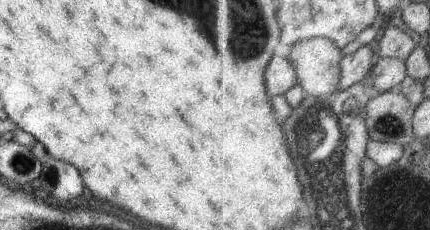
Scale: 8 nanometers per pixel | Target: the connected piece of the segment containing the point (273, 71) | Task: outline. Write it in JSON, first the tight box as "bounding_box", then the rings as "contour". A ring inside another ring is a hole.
{"bounding_box":[266,55,299,96],"contour":[[[275,55],[269,64],[266,79],[271,96],[286,95],[299,84],[298,70],[294,62],[279,55]]]}

